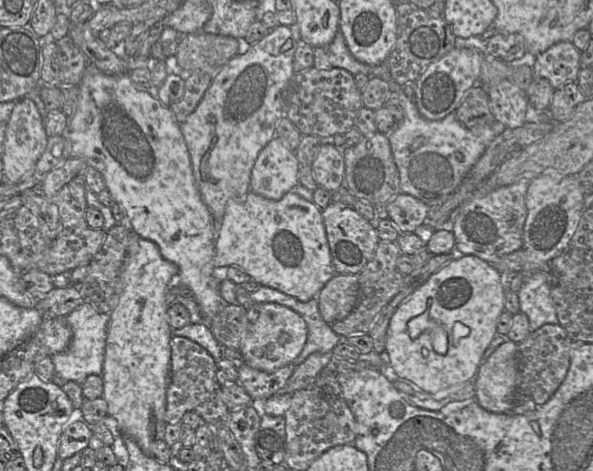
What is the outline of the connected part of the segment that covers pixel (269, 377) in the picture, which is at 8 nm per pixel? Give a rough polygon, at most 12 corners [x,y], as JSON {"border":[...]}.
{"border":[[239,350],[222,356],[238,370],[238,383],[253,402],[282,390],[295,371],[287,364],[265,372],[249,367]]}

